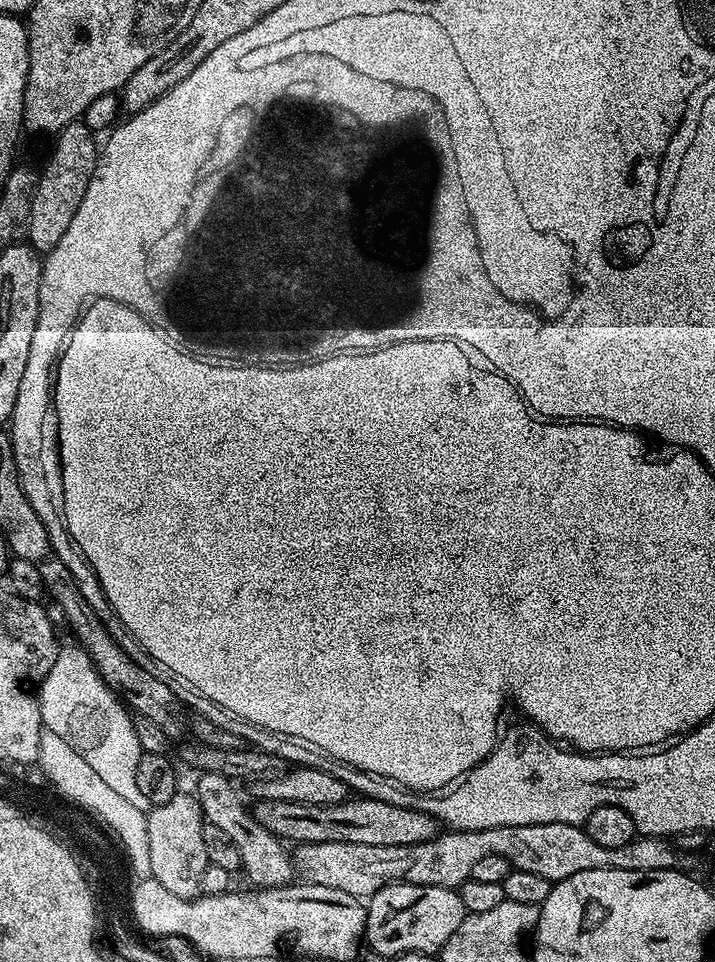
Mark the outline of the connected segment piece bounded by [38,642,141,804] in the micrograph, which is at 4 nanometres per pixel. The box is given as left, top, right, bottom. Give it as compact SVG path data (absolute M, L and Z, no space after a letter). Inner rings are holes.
M79 643L61 647L54 666L38 686L40 723L47 731L70 742L82 759L94 769L94 774L110 786L110 790L124 793L126 802L137 803L138 762L141 749L133 724L133 713L123 700L109 688L100 676L88 651ZM60 668L60 672L56 672ZM72 668L80 668L80 676L72 676Z

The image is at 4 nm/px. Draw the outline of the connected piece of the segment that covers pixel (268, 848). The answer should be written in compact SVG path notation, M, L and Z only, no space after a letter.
M200 772L196 777L196 789L194 795L200 804L200 809L207 823L218 826L234 846L238 846L240 855L240 866L242 876L249 880L249 885L256 888L278 888L293 879L294 860L287 852L285 841L279 836L275 836L270 830L266 830L255 815L240 801L240 796L236 793L237 786L231 779L222 773Z

